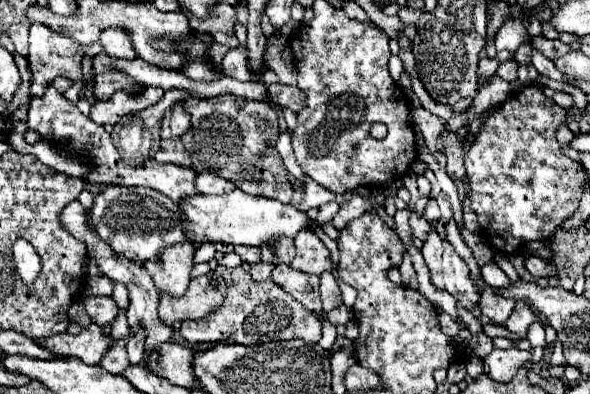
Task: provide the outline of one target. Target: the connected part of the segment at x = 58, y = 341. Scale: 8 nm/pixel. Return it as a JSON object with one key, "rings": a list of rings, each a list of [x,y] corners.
{"rings":[[[91,323],[77,335],[53,335],[49,339],[37,339],[39,345],[51,349],[55,355],[61,357],[77,357],[89,365],[99,365],[101,357],[111,349],[113,337],[103,333],[103,327]]]}

